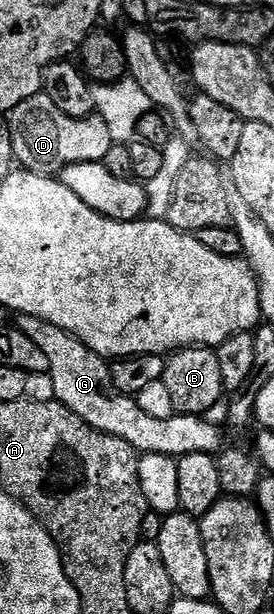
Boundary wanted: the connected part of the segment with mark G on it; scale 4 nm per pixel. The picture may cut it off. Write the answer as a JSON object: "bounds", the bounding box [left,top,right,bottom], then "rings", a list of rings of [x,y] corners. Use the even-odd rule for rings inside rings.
{"bounds":[16,314,223,459],"rings":[[[19,314],[16,329],[24,332],[24,336],[33,340],[44,352],[44,356],[48,356],[48,373],[52,376],[52,384],[56,384],[57,401],[92,428],[132,444],[132,448],[142,454],[163,454],[180,459],[192,452],[217,455],[223,449],[223,427],[206,422],[205,417],[174,414],[168,420],[155,420],[153,416],[140,412],[138,401],[131,395],[118,393],[110,385],[110,362],[64,328],[56,328],[56,324],[48,324],[36,316]]]}

